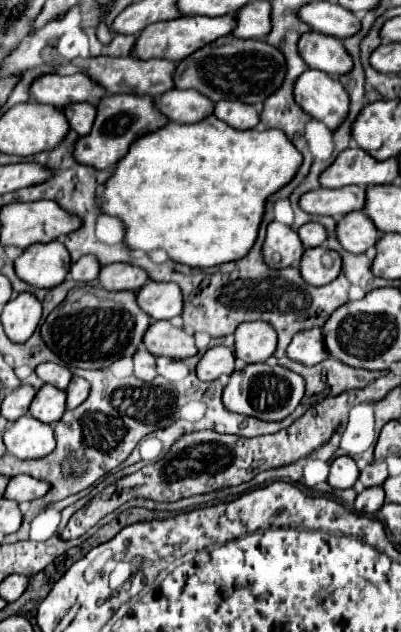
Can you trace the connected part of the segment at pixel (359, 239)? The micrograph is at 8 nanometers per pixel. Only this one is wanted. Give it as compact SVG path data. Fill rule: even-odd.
M362 210L346 214L344 220L338 222L336 234L340 244L352 254L364 254L380 238L374 222Z

